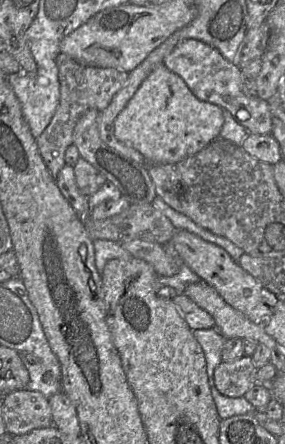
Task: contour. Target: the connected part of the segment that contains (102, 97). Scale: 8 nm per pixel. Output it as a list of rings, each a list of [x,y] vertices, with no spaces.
[[[61,52],[56,62],[60,83],[59,105],[49,125],[36,138],[39,152],[55,178],[66,164],[65,151],[73,143],[73,132],[79,118],[89,109],[103,111],[114,95],[124,86],[130,73],[117,68],[85,65]]]

